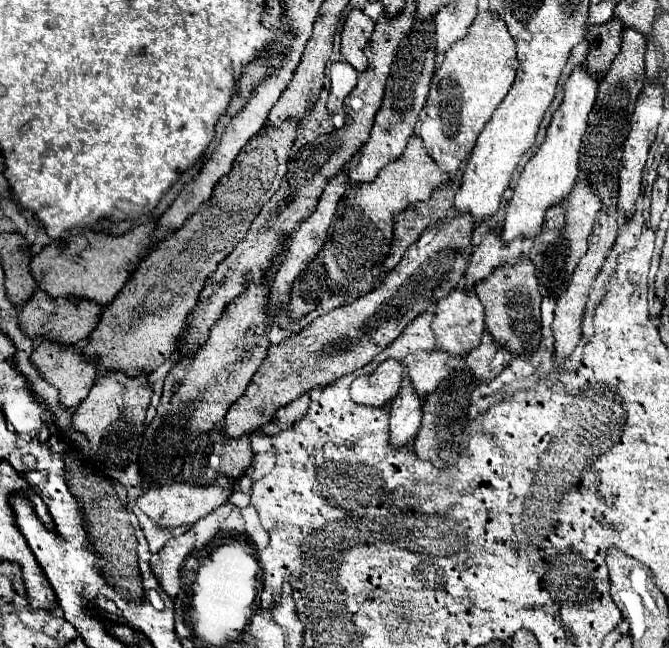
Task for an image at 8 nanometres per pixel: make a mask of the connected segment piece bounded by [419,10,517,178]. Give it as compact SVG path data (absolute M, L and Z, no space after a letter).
M489 10L479 12L467 30L467 36L457 40L443 54L431 80L431 92L425 104L425 118L419 124L419 136L423 138L429 156L449 178L459 174L461 164L481 134L481 128L485 128L497 104L501 104L511 90L515 70L515 42L507 32L503 18Z

